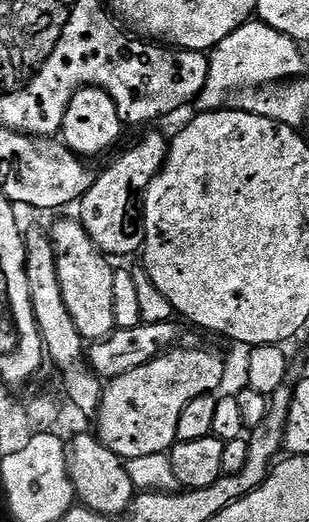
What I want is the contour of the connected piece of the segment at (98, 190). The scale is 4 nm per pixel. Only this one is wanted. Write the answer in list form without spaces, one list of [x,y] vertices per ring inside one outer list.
[[[160,133],[146,134],[133,149],[126,150],[101,177],[99,174],[93,180],[90,191],[86,191],[84,200],[79,202],[78,220],[105,255],[113,258],[128,257],[131,253],[139,254],[143,250],[146,239],[143,223],[144,193],[166,163],[169,144],[167,136],[164,138]]]

